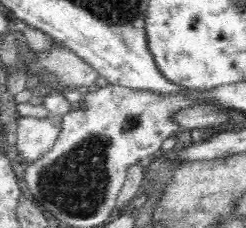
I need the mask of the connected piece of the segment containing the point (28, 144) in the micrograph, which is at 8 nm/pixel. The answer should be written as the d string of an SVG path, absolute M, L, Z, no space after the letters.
M52 114L42 119L20 116L16 134L18 158L30 164L48 154L58 138L62 119L61 115Z

